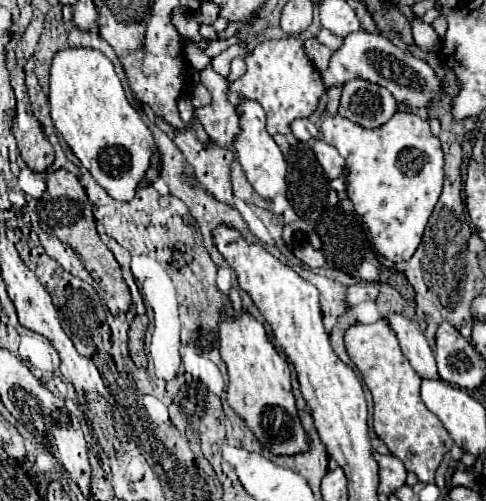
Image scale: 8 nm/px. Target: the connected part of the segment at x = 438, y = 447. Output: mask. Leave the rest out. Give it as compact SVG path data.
M378 319L370 325L350 327L344 335L344 341L352 363L362 373L362 379L374 397L376 435L384 441L394 457L404 461L406 471L414 471L418 475L418 481L434 483L434 473L454 441L450 441L442 421L438 421L438 417L430 413L426 405L422 405L420 375L402 355L394 331L386 325L384 319Z

